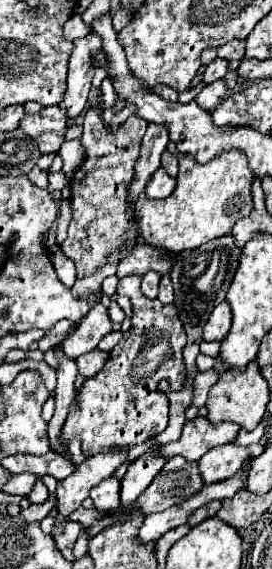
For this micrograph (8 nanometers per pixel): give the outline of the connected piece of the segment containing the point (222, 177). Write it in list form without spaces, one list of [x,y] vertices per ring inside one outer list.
[[[240,150],[218,154],[218,158],[212,158],[206,164],[198,164],[190,156],[180,158],[174,192],[168,198],[144,200],[138,204],[142,240],[154,248],[180,254],[184,250],[194,250],[212,238],[230,234],[232,226],[252,210],[252,178],[254,172],[248,170],[246,154]]]

